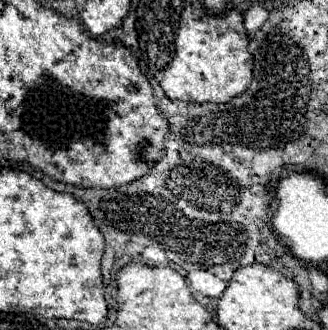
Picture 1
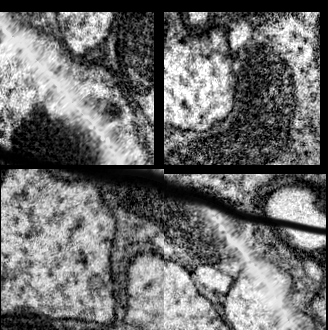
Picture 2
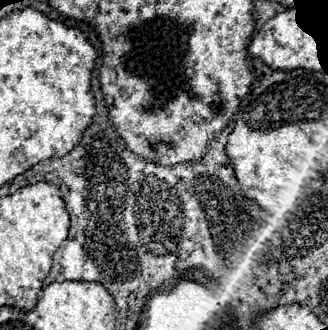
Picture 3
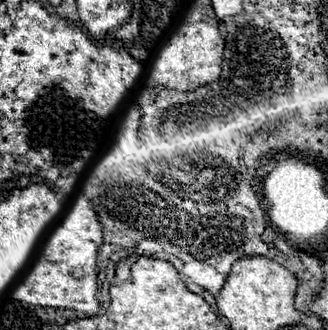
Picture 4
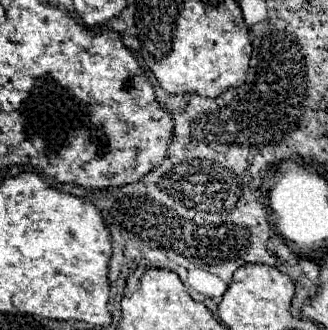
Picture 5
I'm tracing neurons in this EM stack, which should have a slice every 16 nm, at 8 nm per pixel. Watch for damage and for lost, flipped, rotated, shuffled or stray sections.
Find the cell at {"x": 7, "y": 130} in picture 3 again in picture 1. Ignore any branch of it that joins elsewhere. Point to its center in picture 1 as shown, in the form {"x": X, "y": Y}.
{"x": 20, "y": 247}

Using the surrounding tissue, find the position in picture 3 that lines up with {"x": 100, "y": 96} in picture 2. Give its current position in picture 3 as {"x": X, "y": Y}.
{"x": 224, "y": 91}

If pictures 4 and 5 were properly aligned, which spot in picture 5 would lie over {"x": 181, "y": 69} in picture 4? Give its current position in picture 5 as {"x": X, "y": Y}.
{"x": 210, "y": 77}

